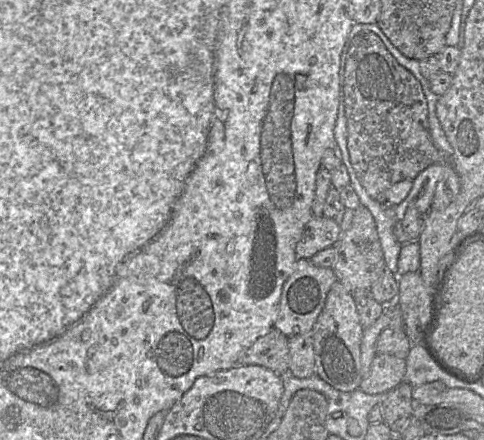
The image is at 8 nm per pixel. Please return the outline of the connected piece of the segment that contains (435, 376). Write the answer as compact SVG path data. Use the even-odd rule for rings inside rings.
M420 343L412 345L405 361L405 381L412 387L433 381L441 381L447 388L465 389L468 385L463 380L445 372Z

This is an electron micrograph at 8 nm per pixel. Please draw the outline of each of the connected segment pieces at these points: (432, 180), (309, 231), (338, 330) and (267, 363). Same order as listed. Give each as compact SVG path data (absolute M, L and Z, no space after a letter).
M436 163L421 171L413 180L413 186L407 197L394 207L398 221L401 221L410 205L422 214L427 214L431 209L436 185L442 178L444 166Z
M313 216L296 245L298 259L311 259L319 251L333 246L341 234L340 225L333 219Z
M337 280L327 294L324 307L313 326L311 336L315 374L339 391L354 391L359 388L363 380L360 352L363 330L353 294Z
M273 327L238 357L235 366L245 365L263 366L279 376L287 376L289 373L288 337Z

